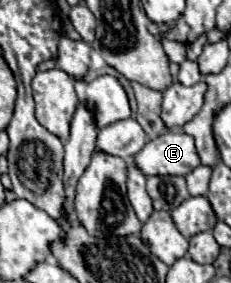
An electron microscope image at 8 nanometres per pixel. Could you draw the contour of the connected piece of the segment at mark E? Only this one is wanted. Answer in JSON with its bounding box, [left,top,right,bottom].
[134,131,200,177]

